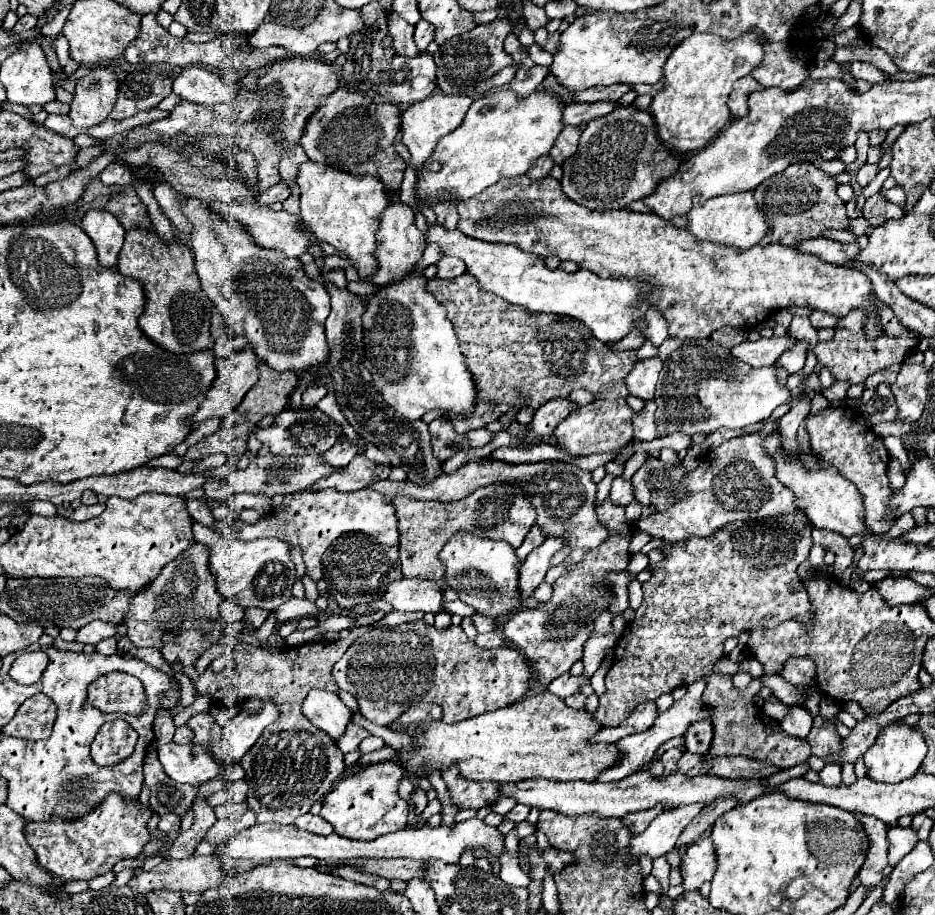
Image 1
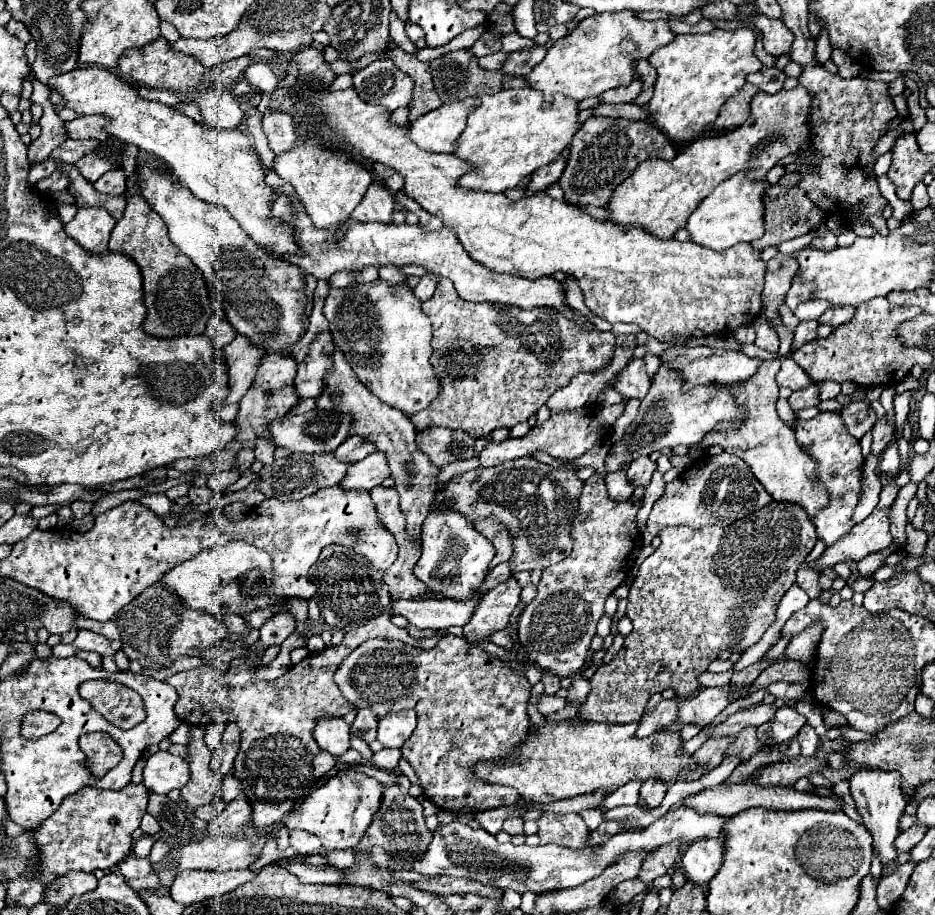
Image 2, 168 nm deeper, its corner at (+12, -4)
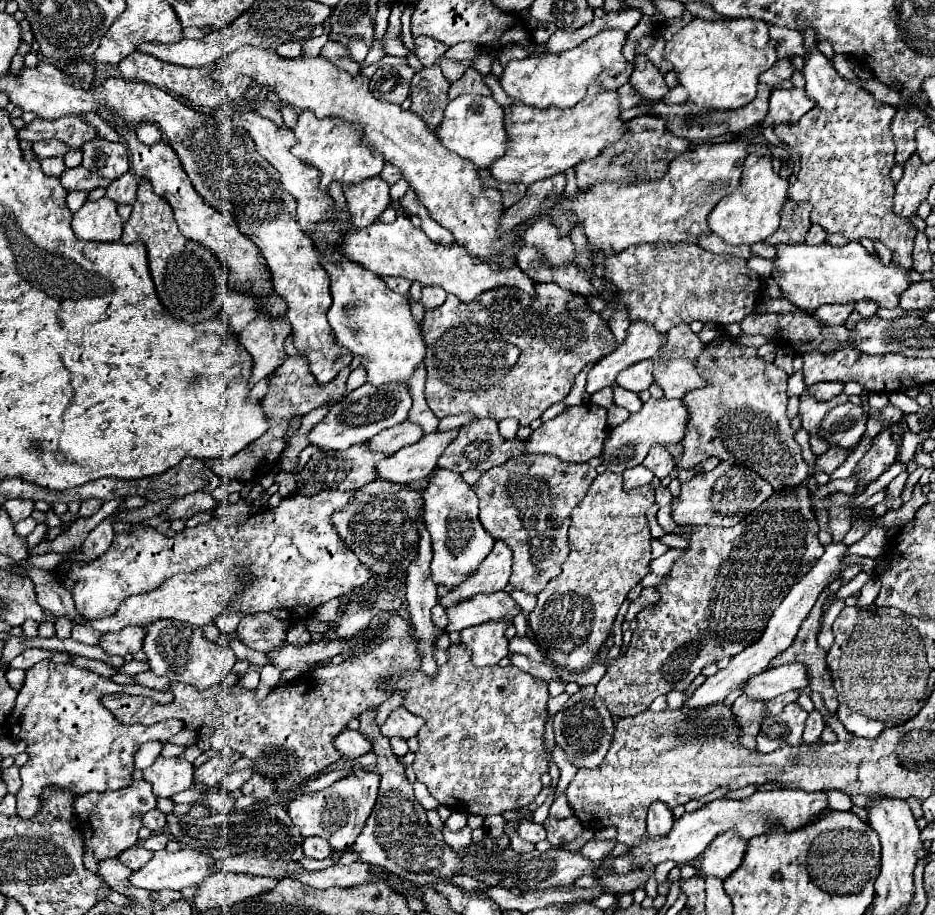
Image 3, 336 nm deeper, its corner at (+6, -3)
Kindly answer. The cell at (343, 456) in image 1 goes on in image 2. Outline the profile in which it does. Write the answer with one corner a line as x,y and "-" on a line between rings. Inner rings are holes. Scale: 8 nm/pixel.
350,436
332,454
336,454
336,458
340,458
342,462
352,464
352,462
358,462
360,458
366,458
372,452
374,452
374,446
370,440
364,440
360,436

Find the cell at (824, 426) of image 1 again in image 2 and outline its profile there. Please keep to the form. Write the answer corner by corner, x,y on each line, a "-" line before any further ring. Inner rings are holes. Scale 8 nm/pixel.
820,412
812,420
798,420
794,430
800,448
808,456
818,460
818,476
830,494
830,506
816,518
812,518
812,522
816,526
818,538
824,540
826,546
832,546
854,528
852,514
860,502
862,472
864,472
864,456
860,450
860,442
852,438
848,430
844,430
844,422
840,422
838,412

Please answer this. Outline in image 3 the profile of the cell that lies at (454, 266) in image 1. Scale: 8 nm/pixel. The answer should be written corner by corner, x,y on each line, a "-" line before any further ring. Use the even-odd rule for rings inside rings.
424,287
422,289
422,305
426,309
434,309
434,307
440,307
446,299
446,293
442,287

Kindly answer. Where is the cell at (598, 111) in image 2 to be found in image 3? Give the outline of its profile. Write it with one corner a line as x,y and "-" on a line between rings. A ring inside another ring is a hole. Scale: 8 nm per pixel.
760,83
756,99
744,107
738,107
738,109
698,109
696,105
690,105
690,103
684,103
684,105
658,103
658,105
652,105
652,109
654,109
654,115
660,115
668,121
668,129
674,135
688,139
688,141
694,141
694,143
708,143
708,141
722,137
722,135
738,135
738,133
746,131
748,127
762,123
768,113
770,93
772,93
772,89
764,83

